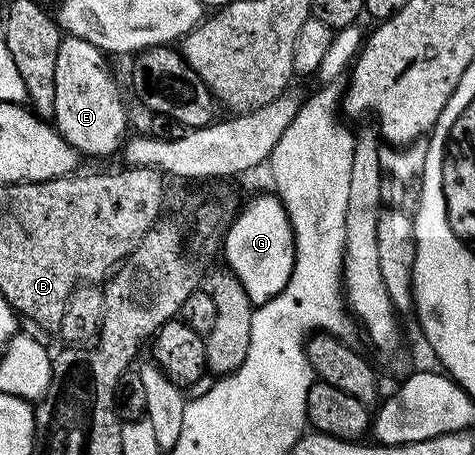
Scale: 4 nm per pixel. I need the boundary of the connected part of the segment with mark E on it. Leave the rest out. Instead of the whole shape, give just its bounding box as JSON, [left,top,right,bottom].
[53,34,128,156]

